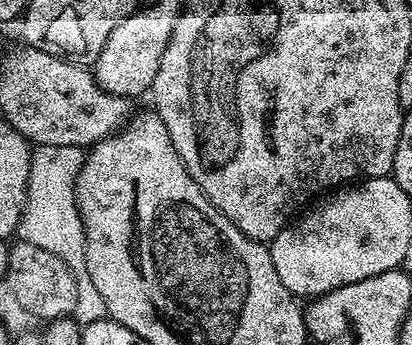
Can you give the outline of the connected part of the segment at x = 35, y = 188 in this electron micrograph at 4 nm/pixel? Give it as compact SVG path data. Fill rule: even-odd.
M38 145L32 150L27 175L25 210L21 212L21 221L17 224L16 232L20 240L35 243L35 247L43 247L43 251L51 251L51 255L59 255L59 259L67 263L75 279L77 304L81 306L74 309L71 314L73 320L78 323L103 321L107 317L107 303L103 303L95 283L91 283L91 275L87 275L83 219L79 215L73 190L73 184L77 181L79 171L85 162L85 154L85 149L74 145L71 147ZM84 305L89 305L89 309L84 309Z

